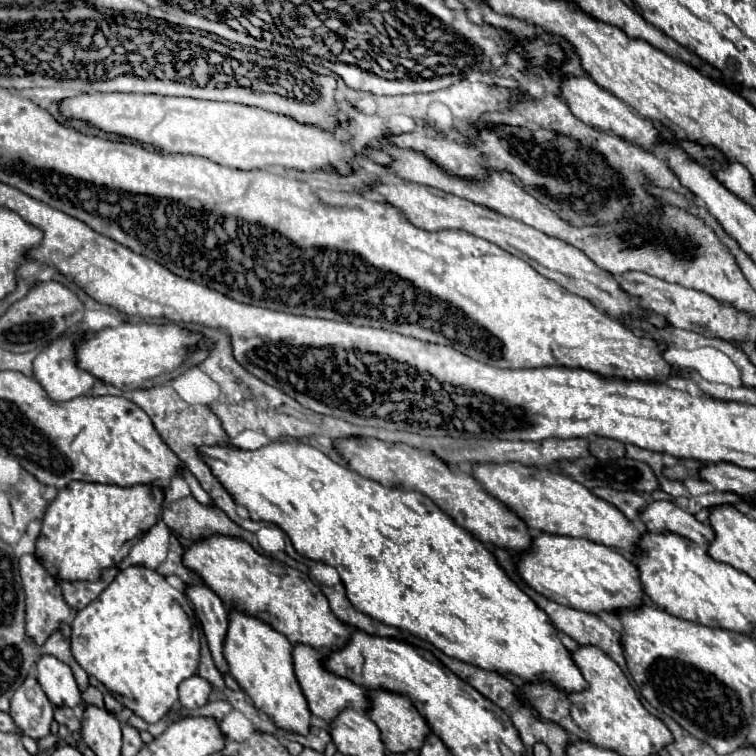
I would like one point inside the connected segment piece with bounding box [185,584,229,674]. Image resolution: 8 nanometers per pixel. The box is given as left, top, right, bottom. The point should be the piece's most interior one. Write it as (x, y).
(214, 617)

